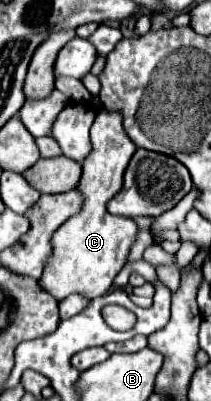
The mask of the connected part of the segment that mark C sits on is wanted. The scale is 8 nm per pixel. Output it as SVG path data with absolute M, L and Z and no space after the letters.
M105 108L97 112L91 126L91 144L93 152L83 160L83 176L77 186L83 196L83 206L53 234L53 256L39 278L39 284L57 300L67 298L69 294L97 298L109 292L115 276L127 264L127 256L139 234L135 220L107 212L107 202L121 190L125 168L137 150L123 130L119 112L105 112Z

